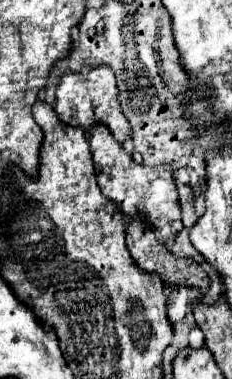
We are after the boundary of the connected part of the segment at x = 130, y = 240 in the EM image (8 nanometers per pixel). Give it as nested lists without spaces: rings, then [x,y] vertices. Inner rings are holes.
[[[135,222],[133,224],[127,224],[127,248],[135,260],[135,264],[143,270],[143,272],[149,272],[149,274],[159,274],[159,278],[165,282],[165,284],[171,284],[171,286],[187,286],[187,288],[197,288],[201,290],[203,294],[209,292],[209,280],[207,280],[207,274],[203,272],[203,268],[193,262],[193,260],[181,260],[181,258],[175,258],[167,246],[161,246],[153,234],[151,228],[145,228],[145,224],[141,222]]]

